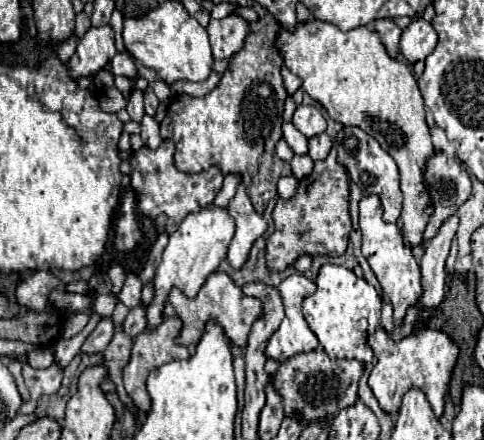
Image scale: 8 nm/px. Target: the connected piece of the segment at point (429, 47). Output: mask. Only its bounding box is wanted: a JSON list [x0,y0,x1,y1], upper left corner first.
[399,18,437,64]

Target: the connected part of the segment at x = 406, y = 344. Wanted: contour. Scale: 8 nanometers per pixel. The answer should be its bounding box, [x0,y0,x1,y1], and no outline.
[369,328,459,418]

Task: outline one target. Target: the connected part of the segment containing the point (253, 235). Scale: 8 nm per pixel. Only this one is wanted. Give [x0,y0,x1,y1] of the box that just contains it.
[227,184,267,270]

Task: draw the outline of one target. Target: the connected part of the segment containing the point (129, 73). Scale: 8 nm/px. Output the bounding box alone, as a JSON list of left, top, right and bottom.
[111,52,137,80]

